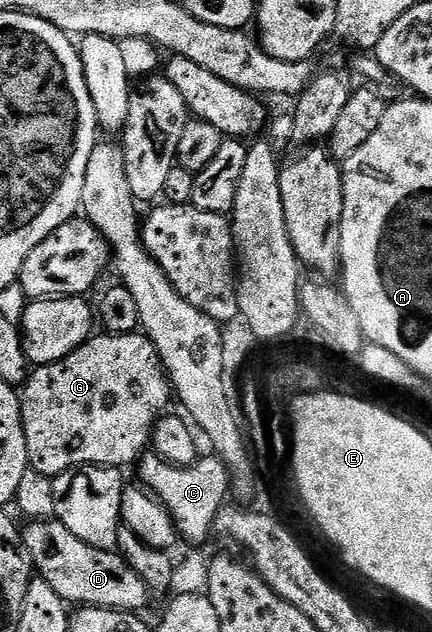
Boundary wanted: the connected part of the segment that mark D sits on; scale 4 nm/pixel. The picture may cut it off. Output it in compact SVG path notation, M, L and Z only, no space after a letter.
M56 518L34 519L26 524L23 528L23 539L32 571L45 580L47 586L51 586L51 590L55 590L55 594L59 594L59 598L63 598L66 604L136 613L148 606L151 589L145 585L143 578L139 578L139 574L135 574L135 570L131 570L124 556L108 548L87 546L83 538L75 538L75 534L71 534L71 530L67 530L67 526L63 526Z

